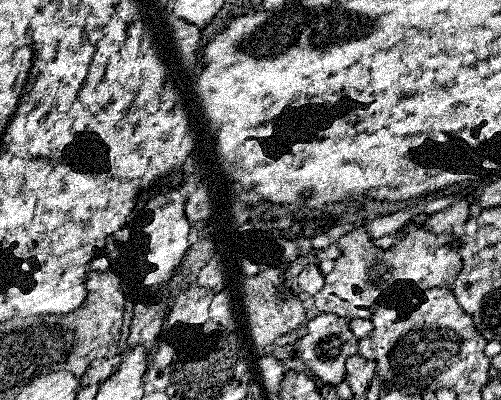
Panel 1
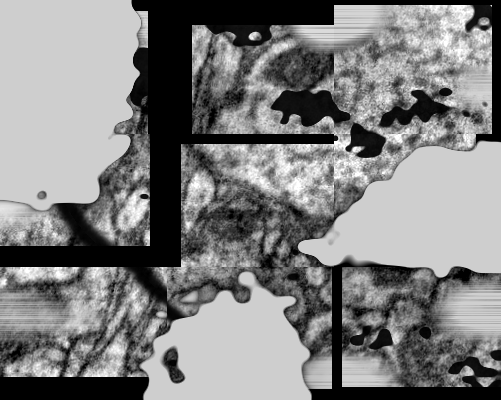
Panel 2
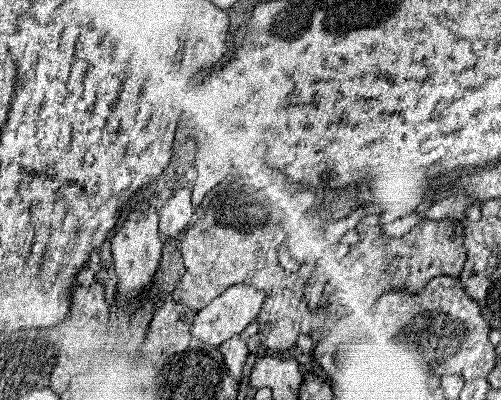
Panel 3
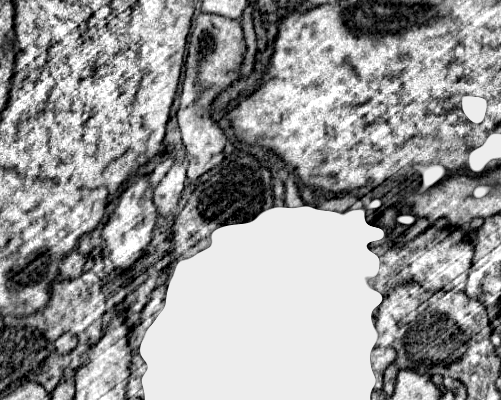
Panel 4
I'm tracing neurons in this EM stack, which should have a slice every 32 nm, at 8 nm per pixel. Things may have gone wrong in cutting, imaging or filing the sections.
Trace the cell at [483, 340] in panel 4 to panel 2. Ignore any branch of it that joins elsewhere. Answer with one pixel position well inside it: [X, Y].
[453, 340]

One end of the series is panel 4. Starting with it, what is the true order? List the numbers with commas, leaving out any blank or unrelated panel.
4, 3, 1, 2

